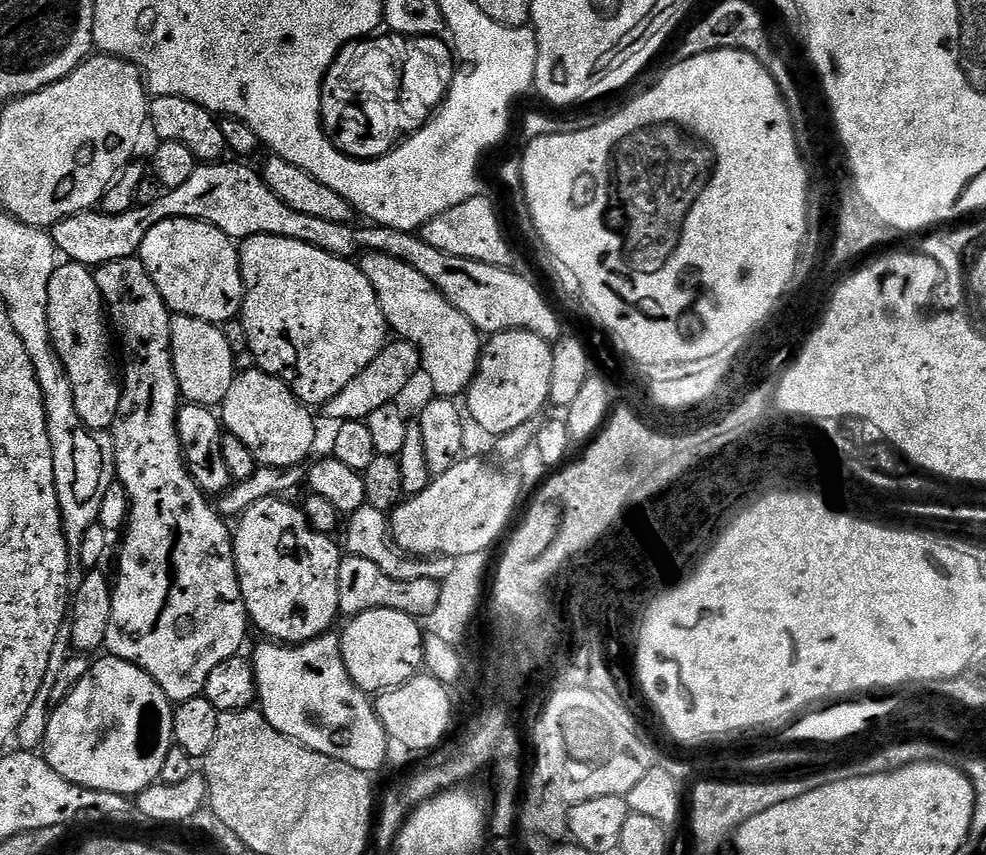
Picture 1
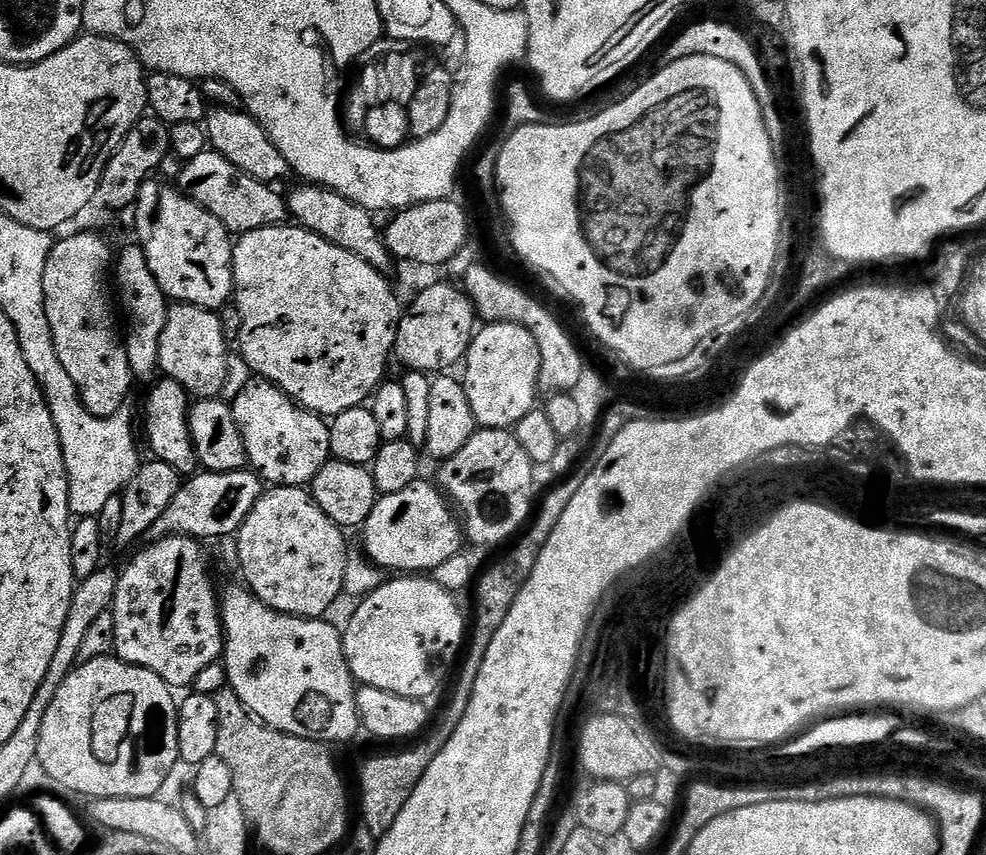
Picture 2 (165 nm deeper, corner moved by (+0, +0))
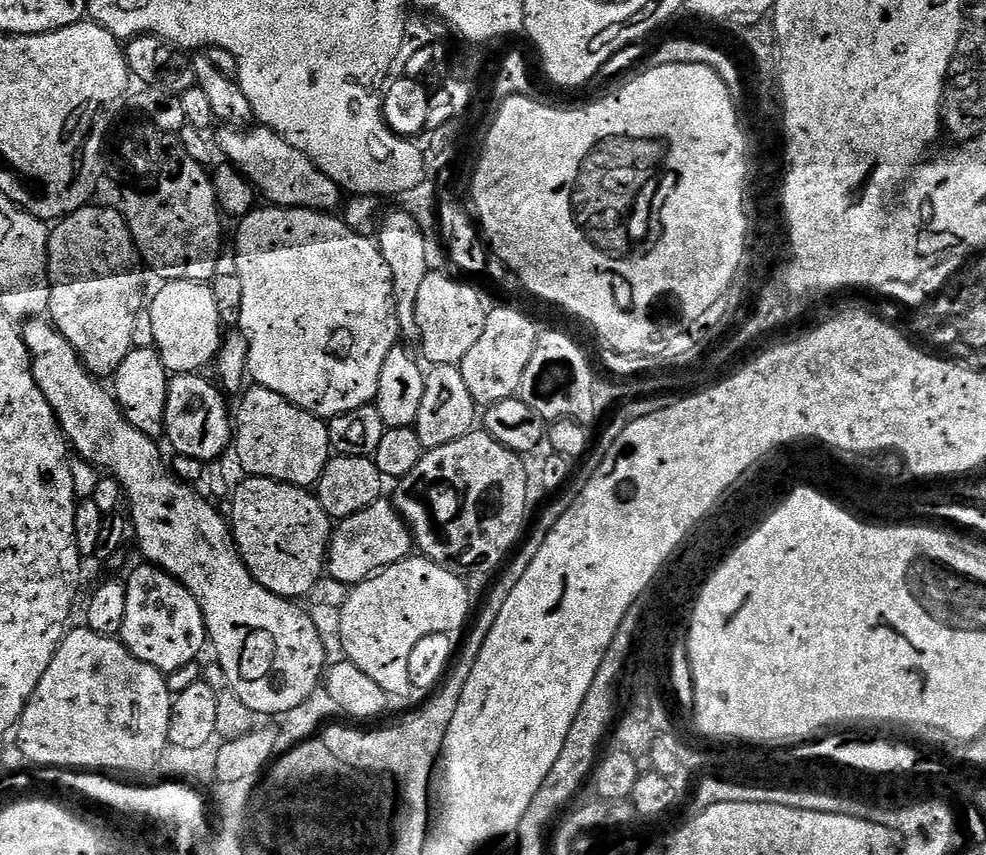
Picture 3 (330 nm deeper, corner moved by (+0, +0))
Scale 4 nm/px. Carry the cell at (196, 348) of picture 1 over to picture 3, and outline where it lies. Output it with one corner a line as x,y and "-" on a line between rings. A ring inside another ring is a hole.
166,280
159,286
161,288
153,296
151,293
150,307
146,312
146,320
148,316
149,322
152,323
151,343
156,353
162,358
169,373
203,373
205,371
203,368
217,359
222,341
222,325
211,283
202,280

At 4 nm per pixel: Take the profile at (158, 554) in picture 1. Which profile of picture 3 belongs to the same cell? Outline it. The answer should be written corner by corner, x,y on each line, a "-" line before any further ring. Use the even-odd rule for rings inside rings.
141,563
141,568
126,576
126,618
118,637
142,662
154,666
165,674
187,664
197,663
200,651
209,643
204,615
190,590
179,584
170,574
151,564

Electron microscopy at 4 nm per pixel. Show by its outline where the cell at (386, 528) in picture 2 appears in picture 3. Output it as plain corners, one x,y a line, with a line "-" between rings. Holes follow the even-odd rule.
381,498
366,510
335,525
332,541
328,544
326,572
338,582
355,586
369,576
402,562
413,552
414,541
407,522
399,515
391,499

